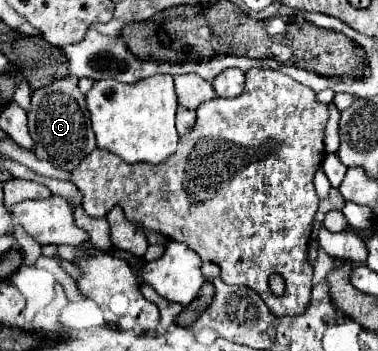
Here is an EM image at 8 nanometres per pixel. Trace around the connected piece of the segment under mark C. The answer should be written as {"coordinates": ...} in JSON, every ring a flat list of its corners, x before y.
{"coordinates":[[65,76,45,88,35,90,29,108,29,128,35,140,35,154,61,170,75,170,79,162,97,148,85,96,77,88,77,80,79,78,75,76]]}

